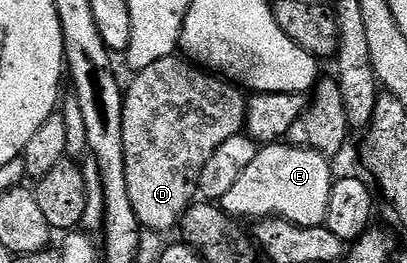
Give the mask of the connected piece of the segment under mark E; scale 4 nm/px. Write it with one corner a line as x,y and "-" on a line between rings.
276,142
258,149
255,159
246,167
239,180
229,189
221,201
221,207
232,218
255,216
254,218
275,217
288,220
302,228
318,228
326,225
327,211
331,209
332,161
308,148
297,148
290,142

